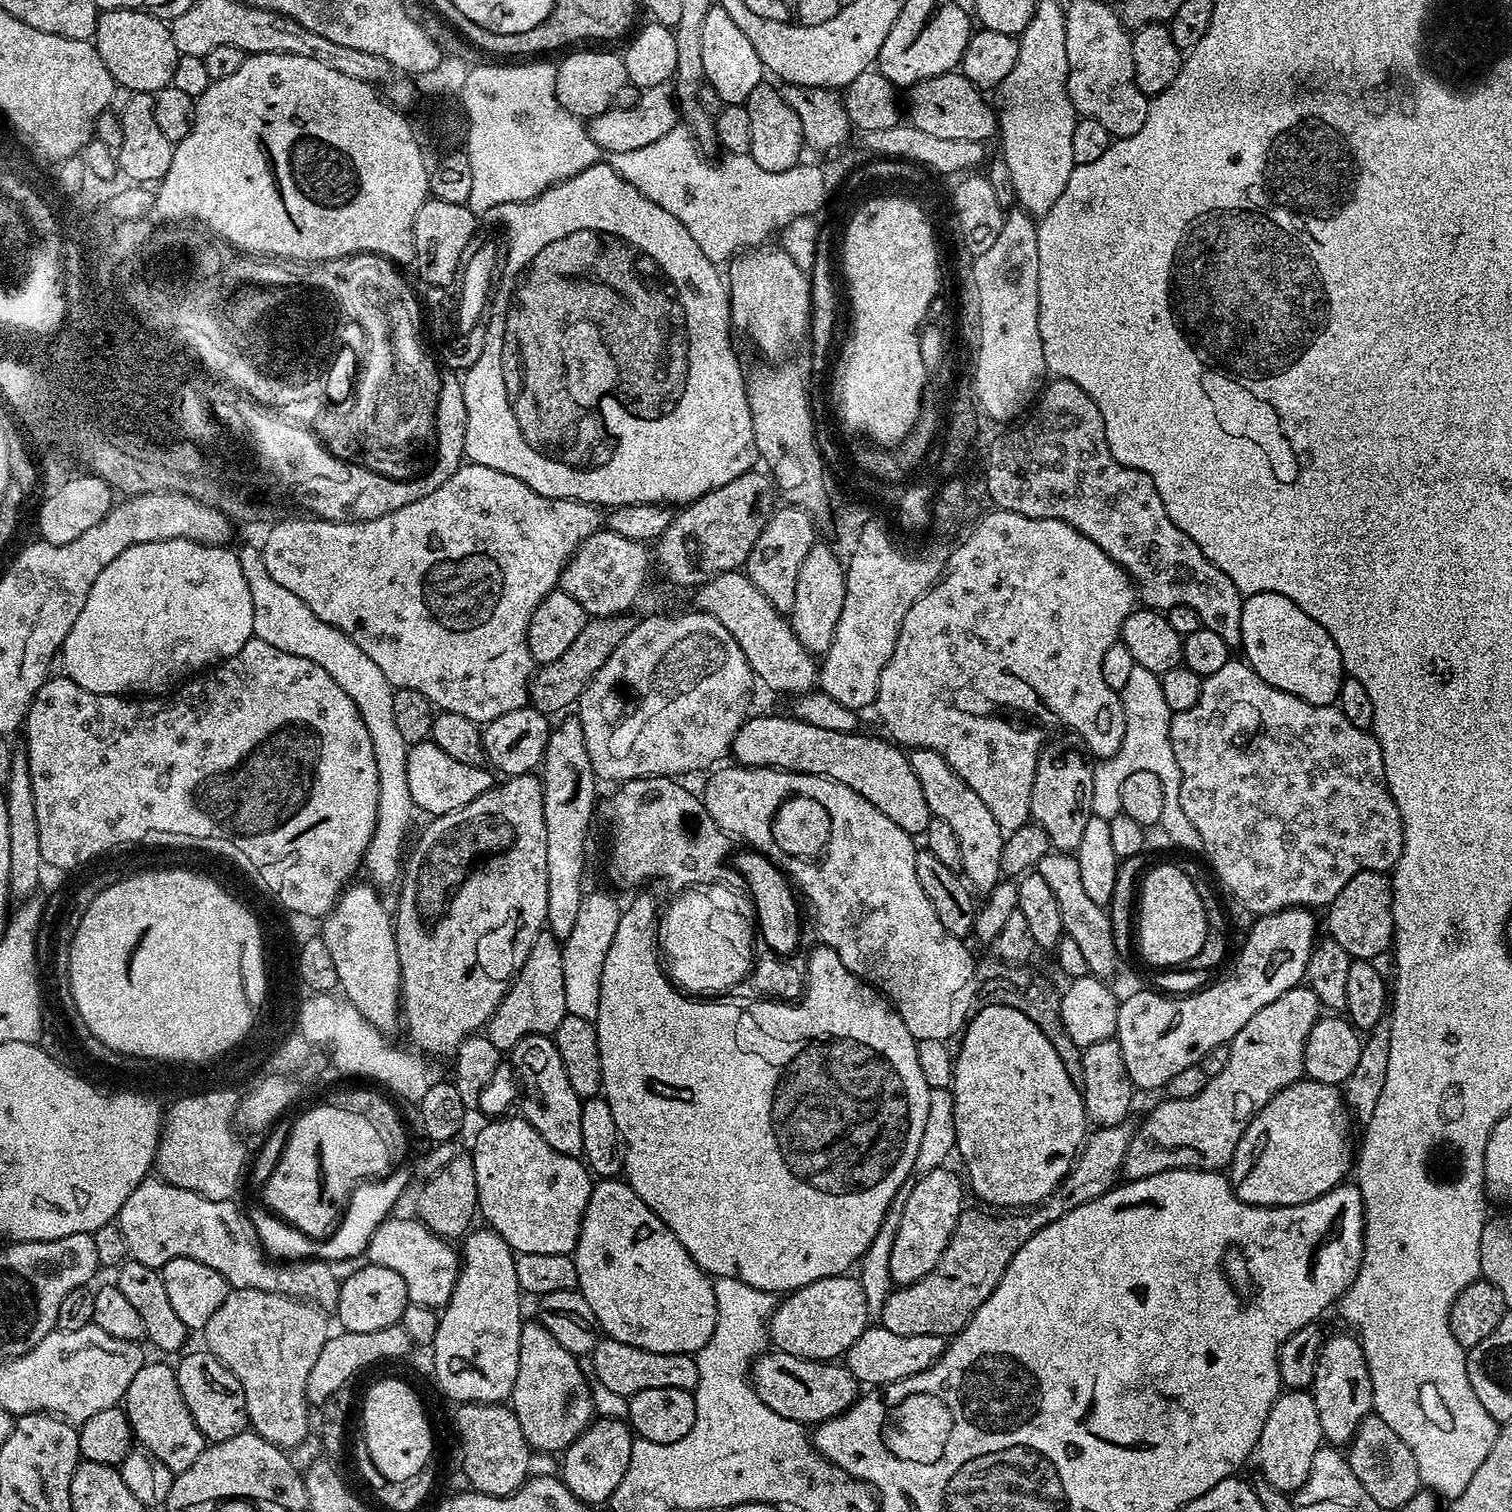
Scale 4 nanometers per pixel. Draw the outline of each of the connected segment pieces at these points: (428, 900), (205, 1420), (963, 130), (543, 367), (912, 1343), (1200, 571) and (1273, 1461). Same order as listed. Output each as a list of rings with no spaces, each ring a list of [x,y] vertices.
[[[536,774],[526,776],[509,776],[503,781],[505,784],[497,783],[490,791],[482,793],[478,798],[474,798],[474,802],[470,802],[466,806],[462,806],[456,812],[451,812],[445,816],[435,817],[431,821],[432,825],[425,830],[420,836],[420,841],[416,844],[416,849],[411,849],[410,855],[407,857],[406,863],[402,868],[402,875],[398,881],[398,889],[400,888],[400,897],[396,900],[396,912],[394,908],[394,927],[396,930],[396,949],[398,950],[398,966],[400,967],[400,1002],[402,1005],[402,1016],[406,1021],[408,1019],[408,1040],[413,1044],[411,1047],[417,1053],[423,1054],[428,1058],[440,1058],[436,1056],[451,1057],[457,1048],[465,1039],[473,1034],[479,1033],[481,1029],[487,1025],[489,1018],[494,1014],[494,1010],[498,1010],[498,1006],[502,1002],[502,998],[508,992],[508,987],[512,985],[516,975],[522,970],[522,966],[526,962],[526,958],[530,954],[530,950],[534,946],[534,942],[545,931],[548,919],[546,918],[546,900],[548,898],[546,888],[546,818],[544,817],[544,785],[541,777]]]
[[[207,1350],[183,1356],[179,1357],[180,1364],[175,1365],[178,1390],[182,1390],[182,1398],[205,1441],[234,1438],[239,1432],[245,1431],[249,1427],[248,1411],[246,1394],[239,1378]]]
[[[957,70],[920,80],[907,93],[906,116],[910,123],[934,138],[966,138],[966,142],[988,142],[998,132],[998,113],[983,91]]]
[[[601,162],[601,163],[598,163],[598,164],[595,164],[595,165],[594,165],[594,166],[590,166],[590,167],[589,167],[589,168],[587,168],[587,169],[586,169],[586,170],[582,170],[582,171],[581,171],[581,172],[579,172],[579,173],[578,173],[578,174],[574,174],[574,175],[573,175],[573,176],[571,176],[571,178],[570,178],[570,179],[569,179],[569,180],[561,180],[561,181],[560,181],[560,183],[558,183],[558,184],[554,184],[554,185],[552,185],[552,187],[551,187],[551,188],[547,188],[547,190],[546,190],[546,191],[544,191],[544,192],[543,192],[543,193],[542,193],[542,194],[541,194],[541,195],[540,195],[540,196],[535,196],[535,198],[534,198],[534,199],[533,199],[533,200],[515,200],[515,201],[514,201],[514,202],[510,202],[510,203],[509,203],[509,204],[499,204],[499,205],[498,205],[498,206],[494,206],[494,207],[493,207],[493,208],[491,208],[491,210],[489,210],[489,212],[487,212],[487,213],[486,213],[486,220],[489,220],[489,222],[490,222],[490,223],[492,223],[492,224],[505,224],[505,226],[506,226],[506,227],[508,227],[508,253],[506,253],[506,254],[505,254],[505,256],[504,256],[504,253],[503,253],[503,256],[502,256],[502,267],[501,267],[501,268],[500,268],[500,269],[499,269],[499,272],[498,272],[498,283],[497,283],[497,284],[496,284],[496,285],[495,285],[495,288],[494,288],[494,295],[493,295],[493,296],[492,296],[492,297],[491,297],[491,300],[490,300],[490,311],[489,311],[489,312],[488,312],[488,313],[487,313],[487,316],[486,316],[486,322],[487,322],[487,320],[488,320],[488,326],[487,326],[487,325],[486,325],[486,331],[485,331],[485,333],[484,333],[484,344],[483,344],[483,346],[482,346],[482,350],[481,350],[481,354],[479,354],[479,356],[478,356],[478,358],[477,358],[477,361],[476,361],[476,362],[474,362],[474,364],[473,364],[473,365],[472,365],[472,366],[471,366],[471,367],[469,367],[469,368],[468,368],[468,369],[467,369],[467,370],[466,370],[466,371],[465,371],[465,373],[464,373],[464,383],[463,383],[463,386],[464,386],[464,397],[465,397],[465,398],[466,398],[466,446],[465,446],[465,447],[464,447],[464,454],[465,454],[465,457],[467,457],[467,459],[468,459],[468,460],[469,460],[469,461],[471,461],[471,463],[474,463],[474,464],[481,464],[481,465],[482,465],[482,466],[490,466],[490,470],[502,470],[502,474],[510,474],[510,475],[511,475],[511,476],[513,476],[513,477],[514,477],[514,478],[518,478],[518,479],[519,479],[519,480],[521,480],[521,481],[522,481],[522,482],[526,482],[526,486],[530,486],[530,490],[534,490],[534,491],[535,491],[535,492],[537,492],[537,493],[538,493],[538,494],[542,494],[542,495],[543,495],[543,496],[545,496],[545,497],[546,497],[546,498],[550,498],[550,499],[551,499],[551,500],[579,500],[579,501],[580,501],[580,503],[581,503],[581,504],[594,504],[594,505],[597,505],[597,506],[605,506],[605,505],[604,505],[604,504],[608,504],[608,505],[607,505],[607,506],[619,506],[619,505],[621,505],[621,504],[658,504],[658,505],[661,505],[661,506],[683,506],[683,505],[686,505],[686,504],[691,504],[691,503],[692,503],[692,501],[693,501],[693,500],[697,500],[697,498],[698,498],[698,497],[700,497],[700,496],[701,496],[701,495],[702,495],[702,494],[706,494],[706,493],[707,493],[707,492],[709,492],[709,491],[710,491],[710,490],[714,490],[714,489],[715,489],[715,488],[717,488],[717,487],[718,487],[718,486],[726,486],[726,482],[734,482],[734,478],[738,478],[738,477],[739,477],[739,476],[741,476],[741,475],[742,475],[742,474],[746,474],[746,473],[747,473],[747,472],[751,472],[751,471],[753,471],[753,469],[755,469],[755,468],[756,468],[756,467],[757,467],[757,464],[758,464],[758,457],[757,457],[757,455],[756,455],[756,443],[755,443],[755,442],[754,442],[754,422],[753,422],[753,421],[752,421],[752,415],[751,415],[751,414],[750,414],[750,402],[749,402],[749,401],[748,401],[748,386],[747,386],[747,383],[746,383],[746,372],[743,372],[743,370],[742,370],[742,369],[740,369],[740,360],[739,360],[739,358],[738,358],[738,357],[736,357],[736,352],[735,352],[735,350],[734,350],[734,349],[732,349],[732,332],[733,332],[733,333],[734,333],[734,321],[733,321],[733,319],[732,319],[732,302],[731,302],[731,300],[729,300],[729,298],[728,298],[728,286],[727,286],[727,283],[726,283],[726,280],[725,280],[725,277],[724,277],[724,276],[723,276],[723,275],[722,275],[722,272],[721,272],[721,269],[720,269],[720,268],[719,268],[719,267],[717,267],[717,265],[715,265],[715,264],[712,264],[712,263],[711,263],[711,262],[710,262],[710,258],[706,258],[706,254],[702,254],[702,249],[700,249],[700,248],[699,248],[699,247],[698,247],[698,242],[694,242],[694,238],[690,238],[690,230],[686,230],[686,226],[682,226],[682,222],[678,222],[678,218],[674,218],[674,214],[670,214],[670,210],[662,210],[662,206],[658,206],[658,205],[657,205],[657,204],[655,204],[655,203],[654,203],[654,202],[650,202],[650,198],[646,198],[646,197],[645,197],[645,196],[643,196],[643,194],[641,194],[641,193],[640,193],[640,192],[639,192],[639,191],[638,191],[638,190],[637,190],[637,188],[635,188],[635,187],[634,187],[634,186],[630,186],[630,182],[626,182],[626,181],[625,181],[625,180],[624,180],[624,179],[622,179],[622,178],[621,178],[621,177],[620,177],[620,176],[619,176],[619,174],[617,174],[617,172],[616,172],[616,171],[614,171],[614,170],[613,170],[613,168],[612,168],[612,166],[611,166],[611,163],[608,163],[608,162]]]
[[[870,1326],[864,1331],[862,1338],[858,1338],[854,1346],[850,1346],[846,1354],[846,1366],[861,1385],[883,1386],[898,1382],[902,1378],[910,1378],[926,1370],[944,1353],[945,1347],[946,1340],[942,1336],[930,1334],[907,1336],[906,1334],[894,1334],[882,1326]]]
[[[1049,379],[1034,407],[1016,425],[1017,428],[1002,433],[989,446],[988,469],[982,473],[987,499],[992,499],[999,511],[1026,514],[1026,518],[1054,518],[1074,526],[1074,530],[1086,534],[1090,542],[1097,544],[1128,573],[1143,607],[1167,610],[1174,606],[1190,606],[1203,627],[1214,630],[1214,634],[1222,637],[1222,642],[1239,645],[1244,597],[1238,586],[1202,554],[1190,534],[1182,534],[1182,530],[1170,522],[1170,514],[1166,514],[1166,506],[1162,506],[1162,498],[1152,479],[1142,470],[1122,466],[1114,454],[1110,454],[1102,414],[1098,406],[1094,406],[1094,398],[1090,398],[1082,386],[1074,386],[1069,380]]]
[[[1281,1391],[1266,1418],[1266,1426],[1262,1426],[1258,1445],[1259,1475],[1279,1492],[1294,1493],[1302,1486],[1302,1482],[1306,1482],[1310,1474],[1310,1462],[1314,1462],[1314,1454],[1321,1446],[1322,1426],[1318,1426],[1318,1410],[1314,1406],[1311,1391]]]

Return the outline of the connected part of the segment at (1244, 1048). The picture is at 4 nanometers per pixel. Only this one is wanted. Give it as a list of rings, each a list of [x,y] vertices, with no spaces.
[[[1297,986],[1286,990],[1286,994],[1282,994],[1282,998],[1274,998],[1274,1002],[1270,1002],[1270,1006],[1262,1006],[1262,1010],[1258,1010],[1258,1014],[1254,1014],[1254,1018],[1250,1018],[1250,1022],[1246,1022],[1246,1026],[1242,1026],[1242,1030],[1238,1030],[1238,1034],[1228,1044],[1230,1050],[1230,1058],[1226,1062],[1226,1066],[1218,1074],[1208,1077],[1206,1086],[1198,1094],[1194,1094],[1194,1098],[1182,1098],[1181,1100],[1161,1099],[1162,1102],[1149,1114],[1144,1120],[1141,1128],[1137,1127],[1132,1134],[1132,1141],[1126,1150],[1126,1158],[1124,1159],[1124,1167],[1122,1176],[1125,1181],[1141,1180],[1150,1174],[1162,1174],[1166,1170],[1174,1170],[1175,1168],[1197,1168],[1198,1170],[1206,1170],[1207,1172],[1220,1172],[1227,1169],[1232,1162],[1232,1155],[1238,1146],[1238,1142],[1242,1138],[1242,1134],[1246,1130],[1246,1126],[1250,1126],[1250,1122],[1262,1110],[1262,1106],[1266,1106],[1266,1102],[1270,1102],[1270,1098],[1274,1098],[1274,1094],[1278,1094],[1286,1086],[1290,1086],[1295,1080],[1304,1076],[1304,1047],[1306,1046],[1306,1038],[1310,1034],[1310,1030],[1314,1026],[1314,1022],[1320,1019],[1322,1015],[1322,1007],[1320,1000],[1315,996],[1315,992],[1309,986]]]

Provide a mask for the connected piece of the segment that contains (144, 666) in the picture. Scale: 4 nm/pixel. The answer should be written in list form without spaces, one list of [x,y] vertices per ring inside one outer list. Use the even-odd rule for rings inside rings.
[[[193,540],[142,542],[122,550],[122,554],[118,554],[118,558],[114,558],[114,562],[110,562],[110,566],[102,570],[102,574],[98,574],[94,586],[90,586],[90,594],[86,594],[86,606],[82,606],[78,618],[74,618],[74,626],[70,634],[66,634],[62,649],[63,671],[74,682],[78,682],[82,690],[90,690],[94,694],[103,696],[160,694],[167,689],[164,688],[167,684],[175,685],[201,670],[219,664],[221,660],[228,660],[234,654],[238,654],[238,650],[242,650],[242,646],[246,646],[246,642],[253,639],[254,602],[250,602],[250,586],[246,586],[246,574],[242,574],[239,555],[235,551],[231,552],[232,550],[231,547],[223,544],[203,544]]]

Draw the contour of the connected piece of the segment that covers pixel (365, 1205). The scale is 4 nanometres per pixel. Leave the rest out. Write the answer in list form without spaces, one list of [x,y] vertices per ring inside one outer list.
[[[393,1169],[388,1175],[379,1177],[377,1180],[365,1181],[363,1184],[357,1185],[355,1191],[349,1196],[344,1211],[341,1213],[339,1226],[328,1237],[325,1244],[318,1243],[312,1237],[303,1234],[292,1224],[286,1223],[279,1216],[273,1215],[262,1206],[257,1206],[256,1209],[249,1211],[251,1224],[255,1226],[259,1241],[262,1242],[263,1248],[267,1250],[269,1257],[282,1262],[295,1262],[297,1260],[311,1259],[315,1256],[329,1262],[348,1260],[358,1255],[361,1257],[367,1251],[374,1230],[391,1215],[394,1210],[392,1208],[403,1194],[406,1185],[410,1182],[410,1178],[412,1179],[411,1171],[406,1170],[395,1171]]]

